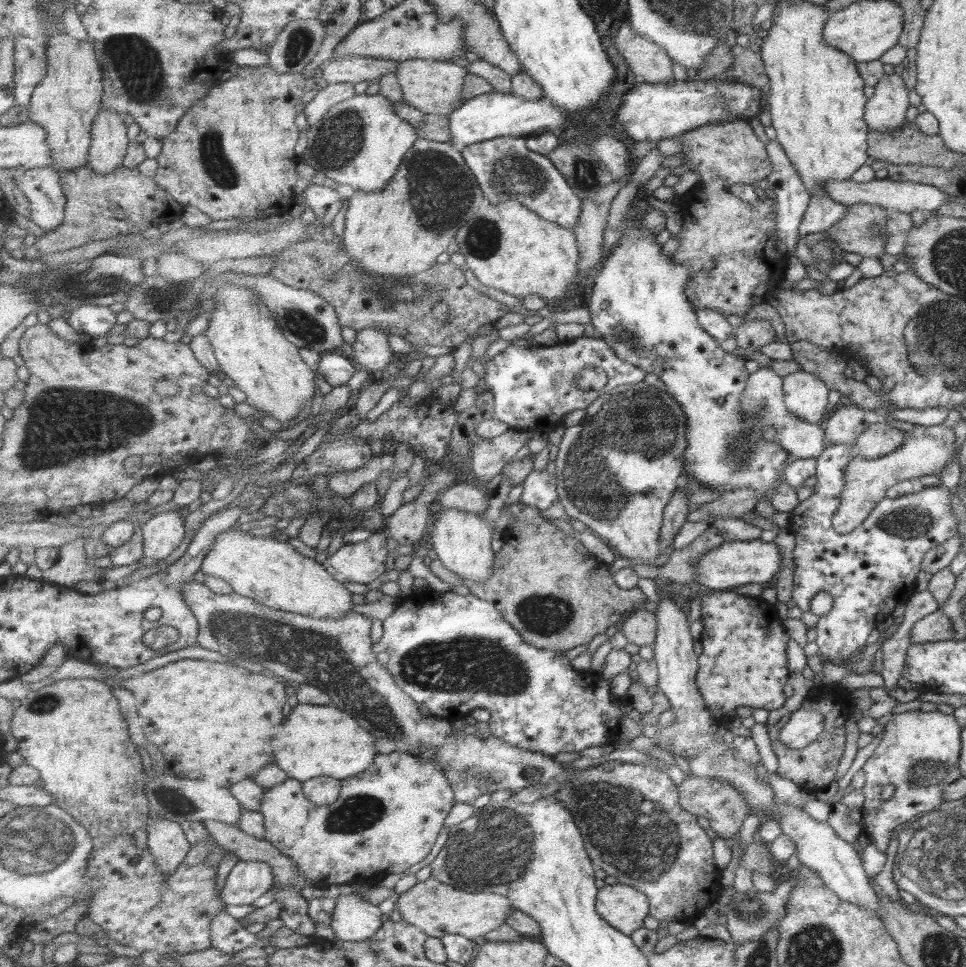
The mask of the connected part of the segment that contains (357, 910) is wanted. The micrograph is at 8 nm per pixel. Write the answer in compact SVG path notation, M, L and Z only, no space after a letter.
M359 893L340 895L338 899L332 926L336 938L348 942L370 940L385 925L380 906Z

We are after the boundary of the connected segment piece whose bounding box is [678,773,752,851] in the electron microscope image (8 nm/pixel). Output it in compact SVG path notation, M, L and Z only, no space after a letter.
M686 774L686 779L681 785L681 798L684 807L697 816L702 816L710 821L710 828L716 832L720 839L734 839L738 842L733 850L739 848L739 831L744 820L752 812L742 793L729 782L714 777L696 776Z

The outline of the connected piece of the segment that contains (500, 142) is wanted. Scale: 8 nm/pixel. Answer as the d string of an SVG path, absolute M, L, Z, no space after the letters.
M501 136L464 146L462 151L490 204L500 206L510 200L520 200L546 220L575 231L583 216L584 199L555 165L555 161L549 155L530 148L527 140L528 137L524 136Z

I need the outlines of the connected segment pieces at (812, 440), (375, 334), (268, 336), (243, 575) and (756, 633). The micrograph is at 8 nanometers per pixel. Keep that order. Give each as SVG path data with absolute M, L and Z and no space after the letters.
M761 366L747 380L742 398L743 412L746 413L745 428L769 430L774 428L777 442L786 452L798 459L817 459L826 448L823 424L812 424L794 416L785 405L783 397L783 377L769 367Z
M367 328L358 332L353 345L354 360L364 366L370 376L374 372L386 372L394 360L394 348L390 344L390 334L379 328Z
M228 286L220 290L215 306L215 311L209 317L210 328L205 332L214 349L221 367L226 376L232 378L238 387L248 396L247 402L263 415L269 415L280 422L290 422L298 418L298 414L312 404L312 398L316 396L316 370L311 367L302 356L298 345L288 340L280 328L273 312L269 310L262 298L255 295L254 291L247 288Z
M241 525L232 527L217 538L201 570L206 576L227 580L242 596L249 596L275 609L329 619L343 619L354 612L354 593L324 566L324 562L320 563L314 558L304 556L291 543L277 540L275 537L252 536L242 530Z
M702 588L701 618L704 623L701 643L703 652L700 654L700 668L698 672L698 686L707 702L708 710L716 714L716 721L720 722L720 714L734 718L734 710L738 706L764 708L772 711L784 707L787 697L783 688L790 678L787 667L786 645L790 640L782 619L778 616L776 606L760 597L738 595L731 590L718 591Z

